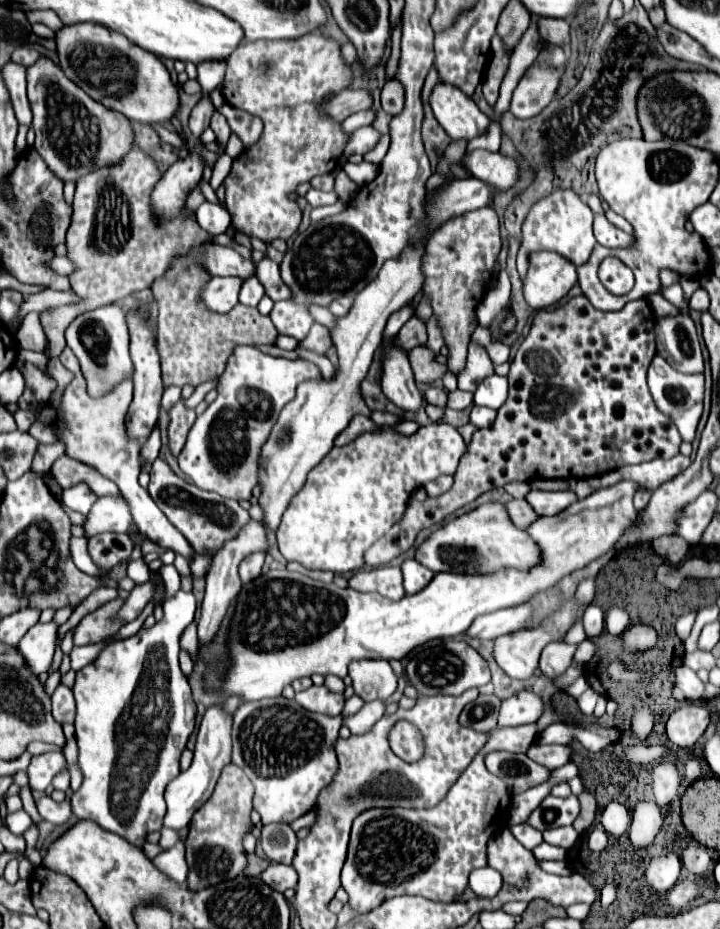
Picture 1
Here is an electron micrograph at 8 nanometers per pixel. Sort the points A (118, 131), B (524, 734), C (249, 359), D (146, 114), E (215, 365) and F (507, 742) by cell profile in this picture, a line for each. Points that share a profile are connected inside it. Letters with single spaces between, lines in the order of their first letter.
A
B F
C
D
E

